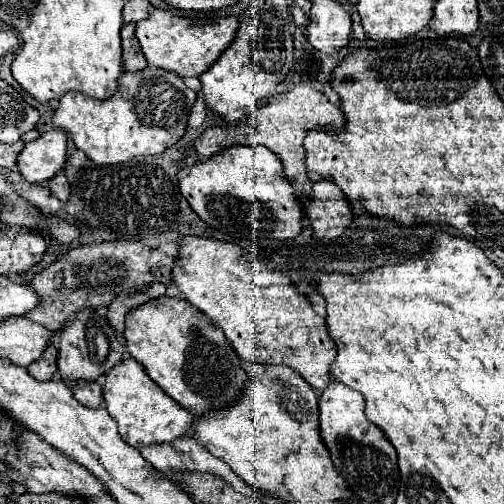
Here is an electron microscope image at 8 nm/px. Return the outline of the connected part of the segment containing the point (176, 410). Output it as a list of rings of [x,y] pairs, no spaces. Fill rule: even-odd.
[[[134,358],[118,362],[104,376],[102,390],[106,410],[116,420],[122,440],[130,446],[140,448],[156,442],[172,442],[174,438],[184,436],[194,422],[194,416],[188,410],[184,410],[176,400],[172,400]]]

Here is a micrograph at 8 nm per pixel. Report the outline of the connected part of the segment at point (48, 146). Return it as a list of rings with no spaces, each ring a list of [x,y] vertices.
[[[62,130],[44,132],[38,140],[24,144],[18,158],[18,172],[32,184],[50,180],[66,162],[66,134]]]

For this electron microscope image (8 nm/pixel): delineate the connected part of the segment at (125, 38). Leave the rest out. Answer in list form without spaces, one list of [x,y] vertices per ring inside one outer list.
[[[134,22],[122,26],[122,64],[124,70],[142,70],[146,66],[146,58],[140,50],[140,44],[134,36]]]

